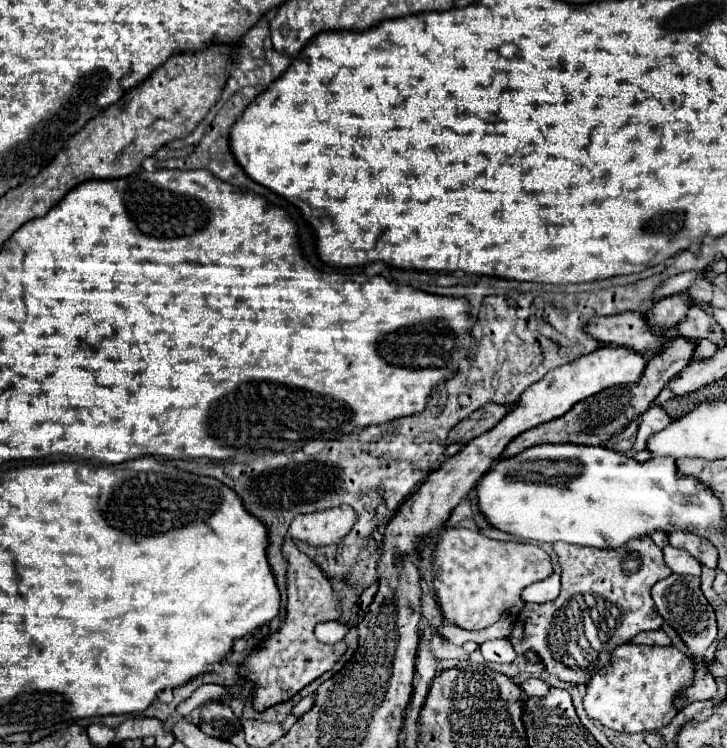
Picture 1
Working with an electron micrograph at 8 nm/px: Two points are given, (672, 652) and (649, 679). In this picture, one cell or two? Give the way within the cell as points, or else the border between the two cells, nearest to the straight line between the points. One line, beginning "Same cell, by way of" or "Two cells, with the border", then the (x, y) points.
Same cell, by way of (654, 662)

